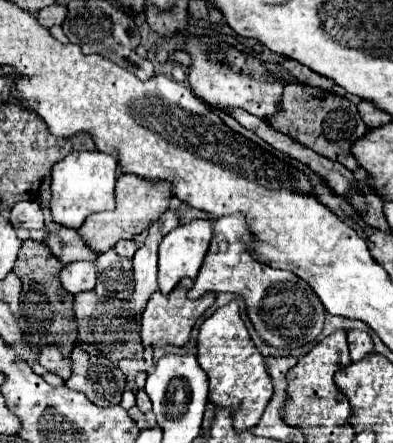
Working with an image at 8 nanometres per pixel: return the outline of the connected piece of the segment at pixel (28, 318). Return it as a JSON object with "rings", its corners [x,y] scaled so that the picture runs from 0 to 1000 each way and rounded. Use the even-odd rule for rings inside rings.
{"rings":[[[71,540],[51,571],[51,625],[61,625],[56,643],[56,670],[51,670],[51,743],[61,743],[61,770],[71,779],[112,783],[112,779],[153,779],[163,806],[178,806],[188,779],[193,779],[193,716],[183,707],[183,679],[188,670],[168,661],[153,643],[153,607],[163,603],[122,558],[112,558],[102,544]]]}

